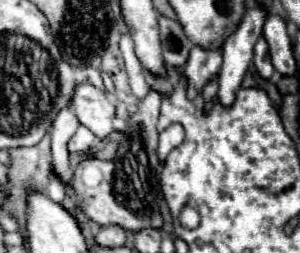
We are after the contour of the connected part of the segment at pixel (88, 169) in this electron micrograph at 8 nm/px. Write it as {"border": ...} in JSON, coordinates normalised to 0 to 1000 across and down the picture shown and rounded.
{"border":[[[500,360],[487,391],[467,399],[460,455],[440,455],[380,636],[287,628],[247,668],[240,755],[287,858],[320,874],[327,889],[400,889],[427,921],[460,921],[473,905],[540,905],[547,889],[527,826],[533,723],[520,684],[533,644],[520,613],[520,478],[533,439],[533,391],[540,383],[520,360]]]}

